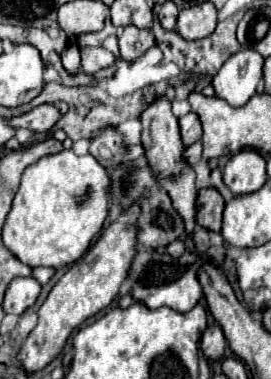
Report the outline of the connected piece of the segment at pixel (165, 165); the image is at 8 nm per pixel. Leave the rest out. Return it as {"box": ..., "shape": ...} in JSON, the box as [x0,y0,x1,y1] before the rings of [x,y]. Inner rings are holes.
{"box":[141,96,197,250],"shape":[[[159,96],[155,102],[151,102],[143,114],[141,114],[141,142],[145,148],[145,156],[149,160],[149,164],[157,170],[157,178],[161,182],[161,186],[169,192],[169,196],[173,198],[173,206],[177,208],[177,212],[185,218],[185,228],[187,228],[187,242],[191,244],[191,248],[195,250],[193,242],[191,242],[191,232],[195,226],[195,198],[197,198],[197,190],[195,190],[195,172],[191,170],[191,166],[187,162],[183,162],[183,150],[185,146],[181,144],[181,136],[179,136],[179,126],[177,126],[177,118],[171,112],[171,100],[167,96]]]}

